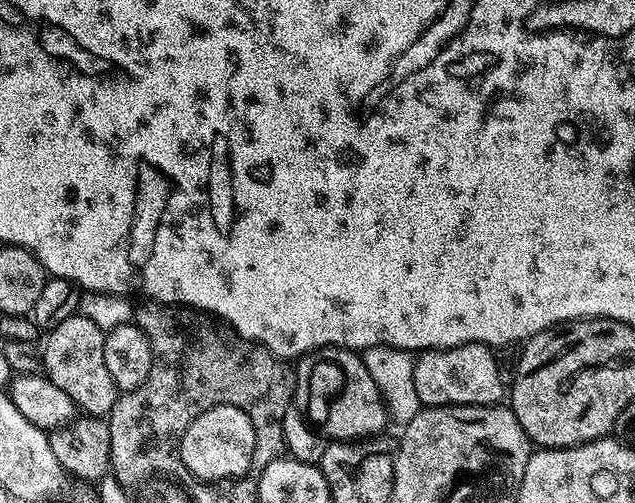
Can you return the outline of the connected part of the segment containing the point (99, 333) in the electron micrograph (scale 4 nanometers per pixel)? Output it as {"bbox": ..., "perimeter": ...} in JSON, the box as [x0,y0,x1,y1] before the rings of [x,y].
{"bbox":[43,313,119,417],"perimeter":[[[80,313],[48,328],[43,339],[44,374],[52,383],[59,385],[67,397],[71,397],[78,412],[89,417],[108,416],[119,394],[115,381],[111,381],[111,373],[107,373],[107,364],[103,361],[104,340],[105,331],[95,325],[95,321],[87,321],[87,317]]]}

